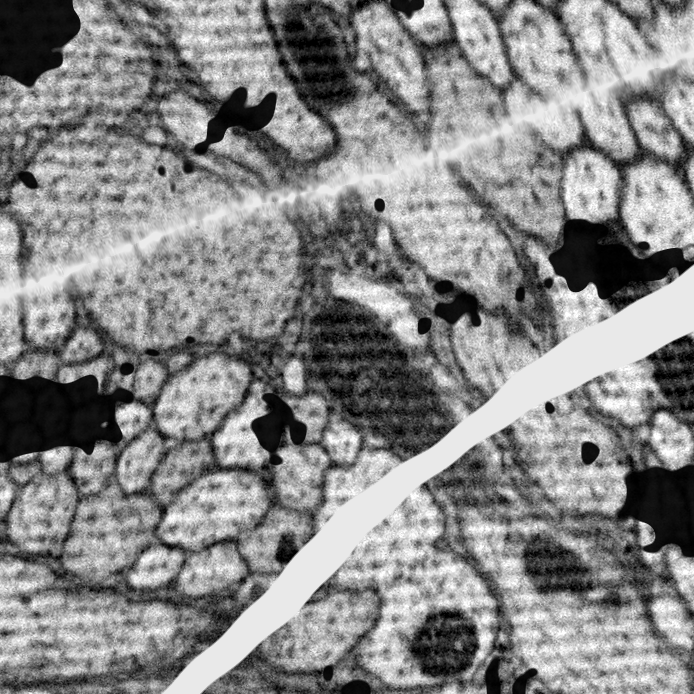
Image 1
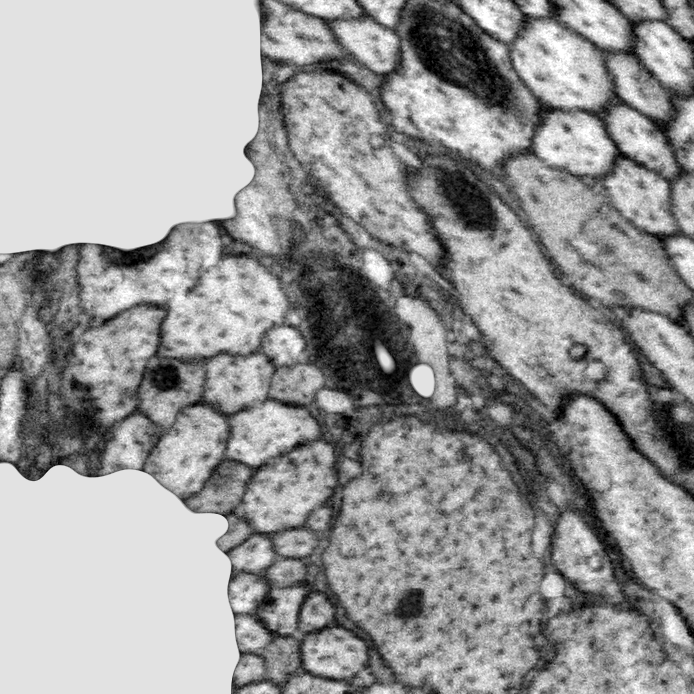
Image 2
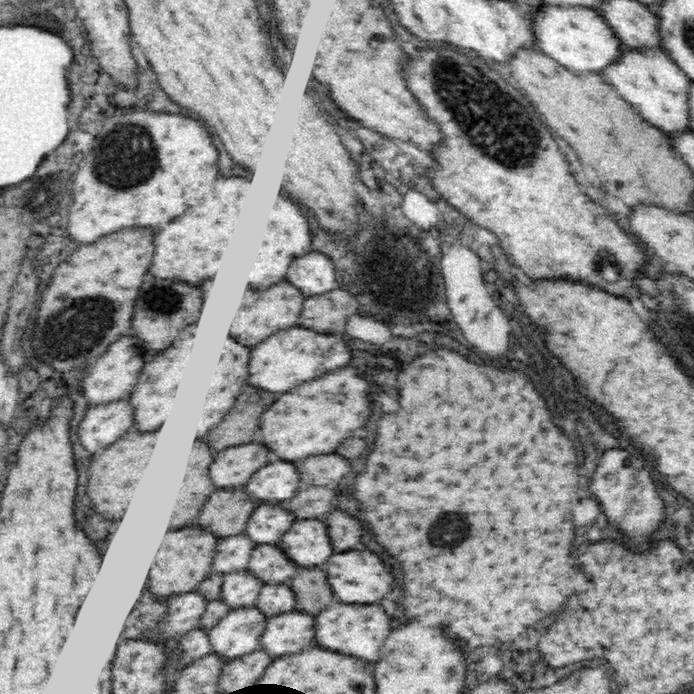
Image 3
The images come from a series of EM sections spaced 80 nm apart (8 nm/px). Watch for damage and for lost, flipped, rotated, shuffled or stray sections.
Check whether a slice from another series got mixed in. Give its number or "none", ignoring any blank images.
none

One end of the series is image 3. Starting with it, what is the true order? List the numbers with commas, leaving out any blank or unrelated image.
3, 2, 1

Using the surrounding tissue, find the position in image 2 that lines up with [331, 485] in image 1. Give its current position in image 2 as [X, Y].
[240, 346]

